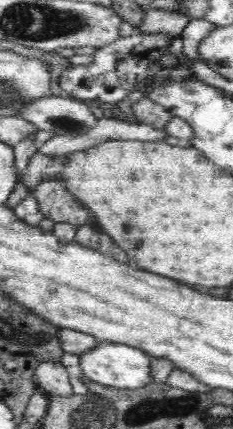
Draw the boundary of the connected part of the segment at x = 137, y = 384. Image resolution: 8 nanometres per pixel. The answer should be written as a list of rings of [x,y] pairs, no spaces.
[[[103,342],[96,349],[80,355],[82,373],[100,385],[116,389],[135,390],[153,385],[158,380],[154,377],[153,356],[139,347],[121,343]]]

